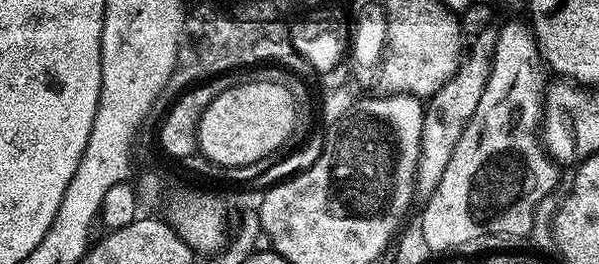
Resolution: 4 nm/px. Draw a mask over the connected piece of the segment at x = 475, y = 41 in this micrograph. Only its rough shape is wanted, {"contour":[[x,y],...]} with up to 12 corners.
{"contour":[[474,36],[426,100],[414,194],[426,201],[485,93],[498,36]]}

